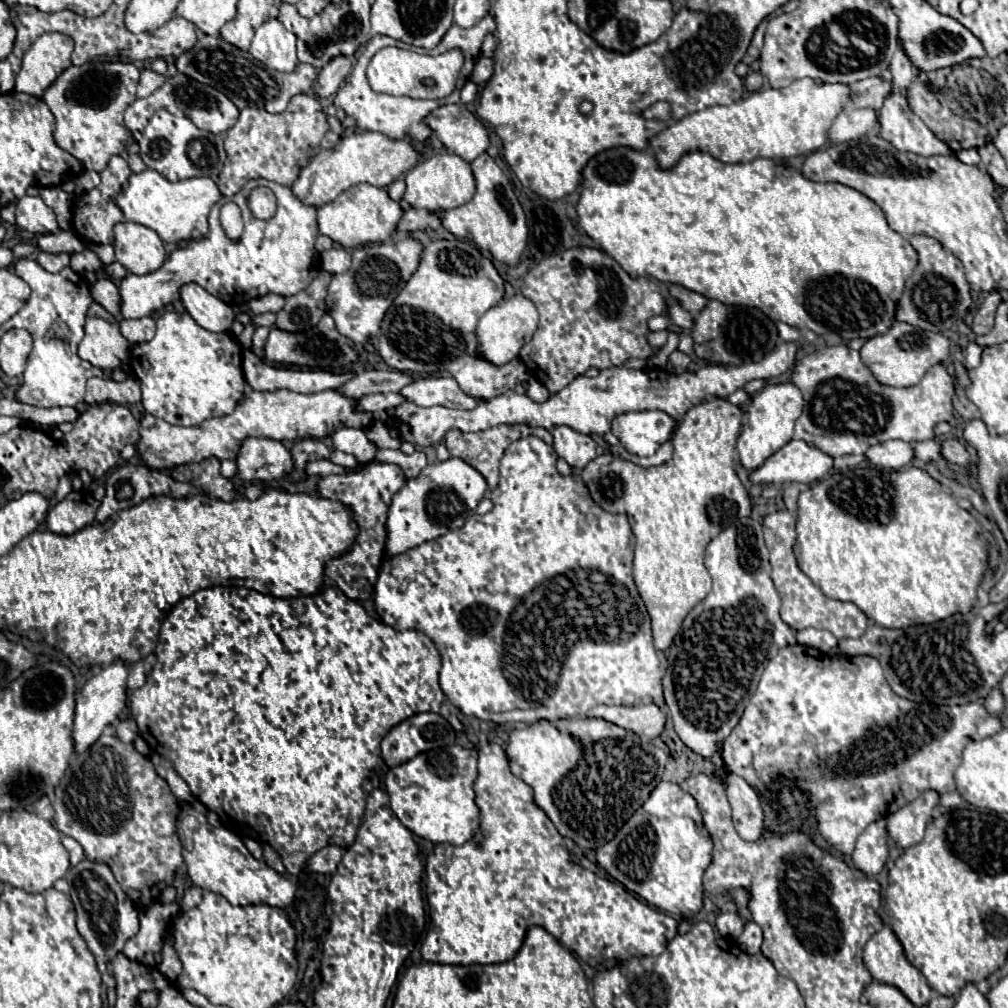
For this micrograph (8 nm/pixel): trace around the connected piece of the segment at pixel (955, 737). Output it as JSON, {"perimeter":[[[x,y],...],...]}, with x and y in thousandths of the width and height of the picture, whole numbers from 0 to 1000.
{"perimeter":[[[798,640],[778,642],[758,664],[750,688],[746,689],[734,717],[718,735],[714,749],[720,765],[738,771],[746,781],[766,789],[766,771],[780,769],[794,779],[802,791],[802,801],[812,811],[815,830],[833,846],[843,848],[851,828],[873,809],[883,809],[897,801],[915,785],[948,785],[946,765],[952,759],[956,739],[992,727],[992,711],[984,711],[974,697],[956,699],[917,699],[891,691],[877,674],[867,652],[823,654],[819,648]]]}

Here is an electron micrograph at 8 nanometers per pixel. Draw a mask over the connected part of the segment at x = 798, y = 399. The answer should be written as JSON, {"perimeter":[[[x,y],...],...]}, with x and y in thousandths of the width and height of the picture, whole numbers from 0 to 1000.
{"perimeter":[[[786,380],[760,382],[756,388],[746,392],[746,398],[744,398],[744,404],[742,404],[738,422],[736,422],[736,430],[732,434],[734,459],[738,461],[742,469],[750,467],[766,449],[776,445],[786,436],[788,420],[796,410],[796,404],[798,404],[796,390]]]}

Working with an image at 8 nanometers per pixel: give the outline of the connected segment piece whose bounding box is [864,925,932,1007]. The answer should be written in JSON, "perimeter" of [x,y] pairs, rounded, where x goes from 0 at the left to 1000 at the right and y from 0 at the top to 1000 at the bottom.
{"perimeter":[[[877,918],[875,924],[867,926],[865,932],[859,936],[859,939],[857,939],[857,957],[871,975],[879,975],[879,977],[885,977],[885,979],[893,981],[901,989],[901,993],[905,993],[909,999],[919,999],[921,997],[921,993],[925,989],[925,981],[923,981],[921,973],[917,971],[917,967],[909,959],[905,959],[901,955],[901,951],[897,949],[895,938],[889,932],[889,928],[885,926],[883,918]]]}

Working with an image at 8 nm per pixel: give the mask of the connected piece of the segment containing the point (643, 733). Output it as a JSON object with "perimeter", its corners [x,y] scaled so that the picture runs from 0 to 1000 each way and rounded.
{"perimeter":[[[593,699],[583,705],[583,711],[595,711],[617,723],[631,727],[637,733],[649,733],[657,727],[661,709],[651,699],[633,699],[633,701],[603,701]]]}

